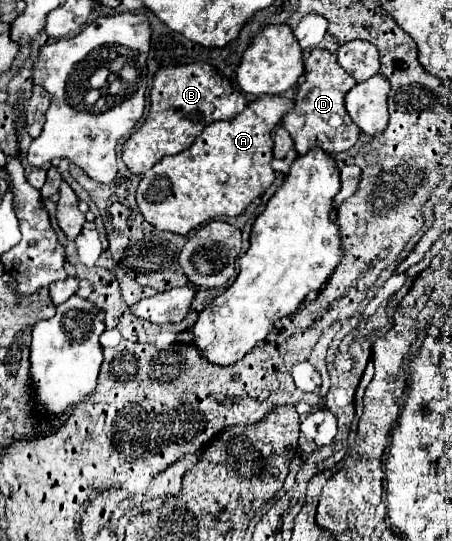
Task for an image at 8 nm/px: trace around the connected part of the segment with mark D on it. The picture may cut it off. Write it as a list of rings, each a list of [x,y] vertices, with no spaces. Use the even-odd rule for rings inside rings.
[[[312,50],[306,58],[306,78],[298,86],[296,102],[290,114],[284,116],[282,124],[290,132],[294,140],[294,148],[298,154],[306,154],[312,146],[320,146],[328,154],[344,152],[352,148],[360,136],[360,128],[350,120],[344,108],[344,96],[356,84],[354,78],[346,70],[340,68],[334,52],[328,50]]]

